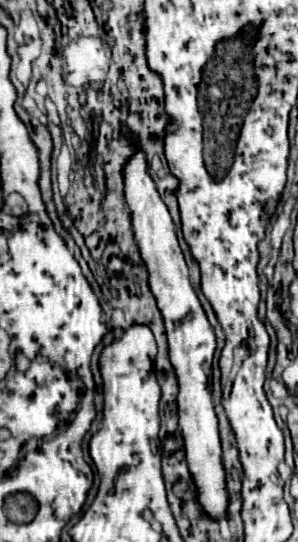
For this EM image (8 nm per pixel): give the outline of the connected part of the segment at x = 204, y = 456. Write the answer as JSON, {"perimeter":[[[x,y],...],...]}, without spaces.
{"perimeter":[[[142,151],[134,153],[124,169],[124,191],[126,191],[126,203],[132,211],[134,237],[140,247],[140,255],[150,273],[150,289],[158,301],[158,307],[160,307],[164,323],[166,323],[170,361],[172,361],[172,367],[176,371],[178,385],[180,385],[178,425],[180,425],[182,439],[184,439],[188,469],[194,479],[198,501],[200,501],[204,513],[214,521],[222,521],[222,519],[226,519],[230,495],[226,489],[226,471],[222,465],[218,417],[214,411],[212,391],[210,391],[212,357],[214,357],[214,349],[216,349],[214,329],[208,323],[206,313],[190,285],[188,267],[186,267],[182,249],[180,249],[176,233],[174,233],[172,217],[170,217],[164,201],[160,199],[152,177],[148,175],[146,157]]]}

